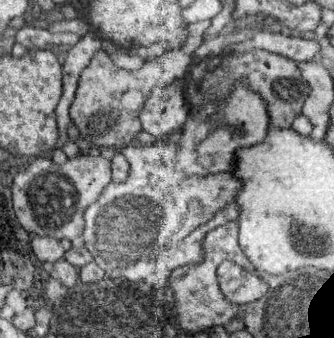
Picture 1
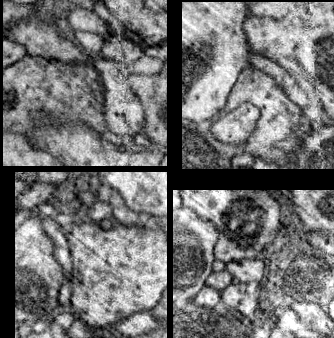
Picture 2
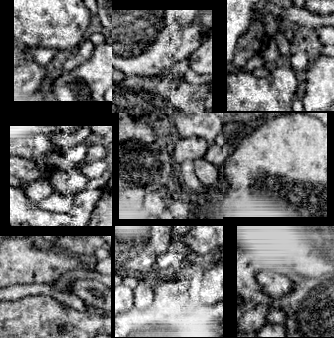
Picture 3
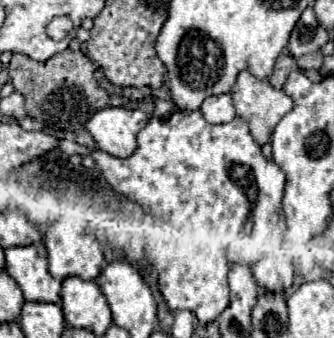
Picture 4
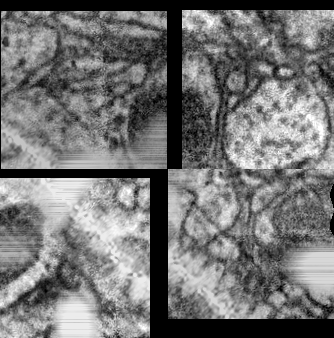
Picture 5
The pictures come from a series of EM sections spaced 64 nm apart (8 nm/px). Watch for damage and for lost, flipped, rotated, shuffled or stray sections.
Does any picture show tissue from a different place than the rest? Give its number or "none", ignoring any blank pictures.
4

